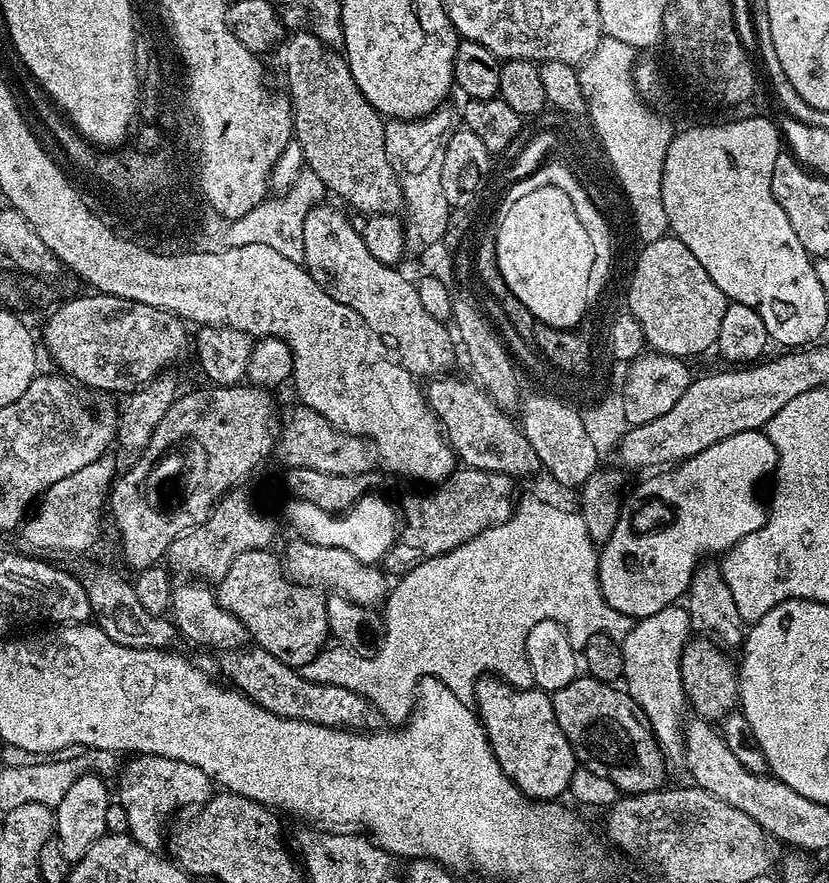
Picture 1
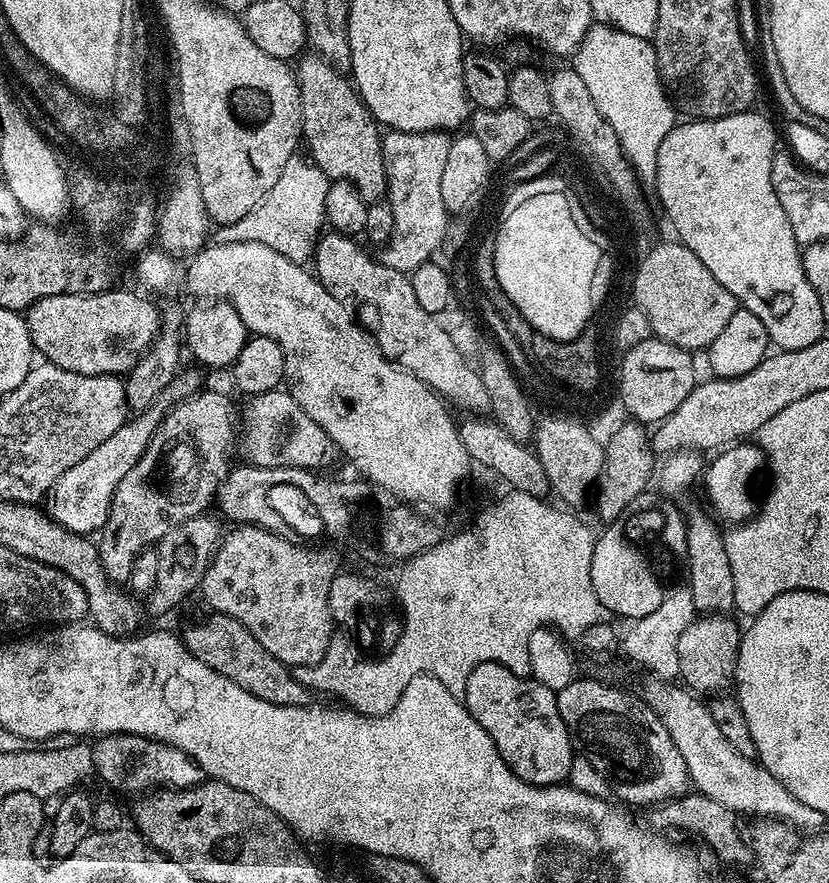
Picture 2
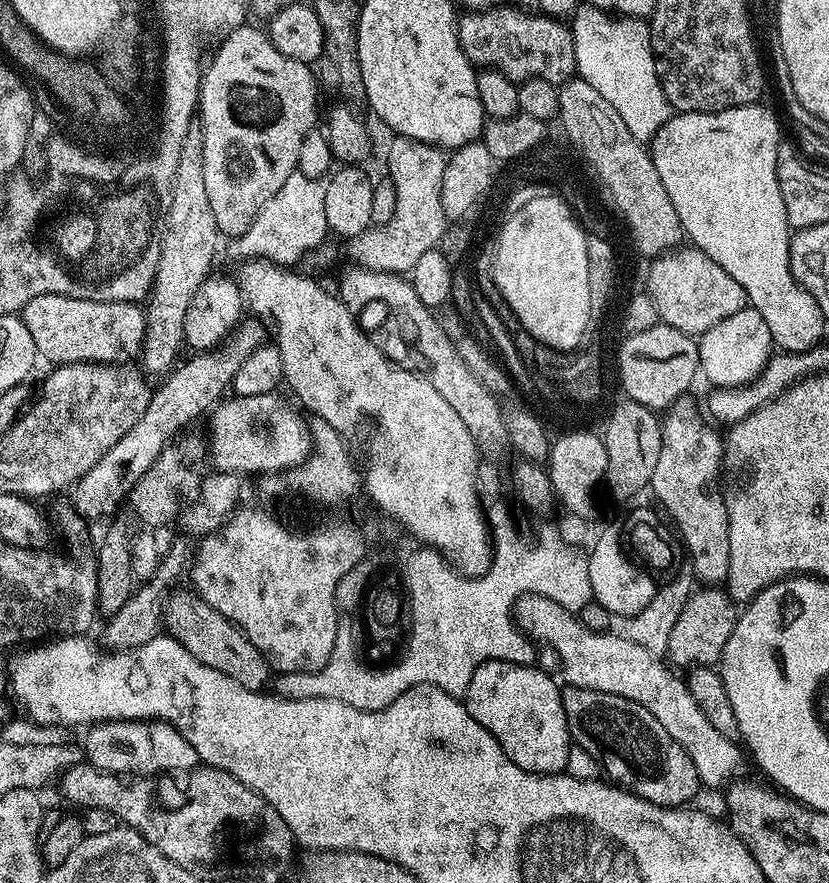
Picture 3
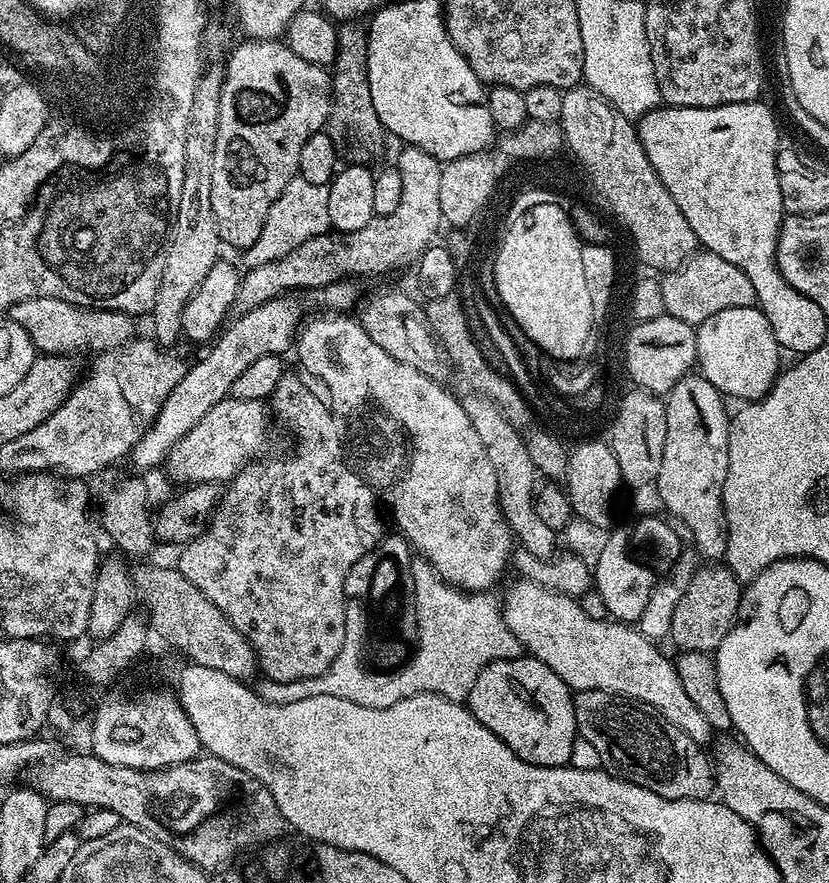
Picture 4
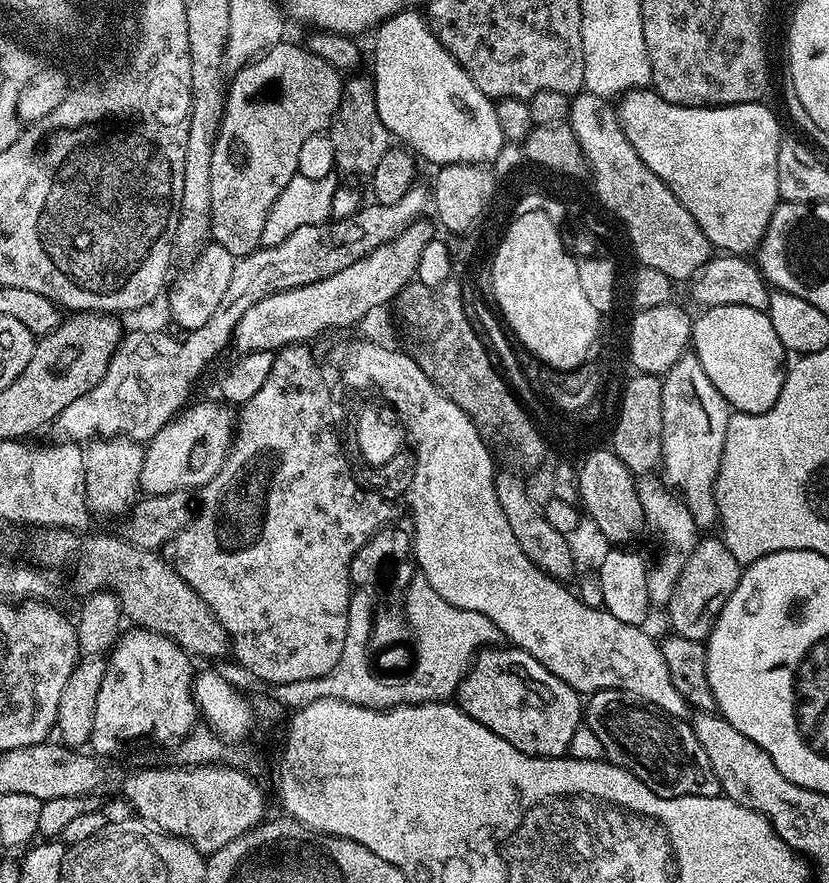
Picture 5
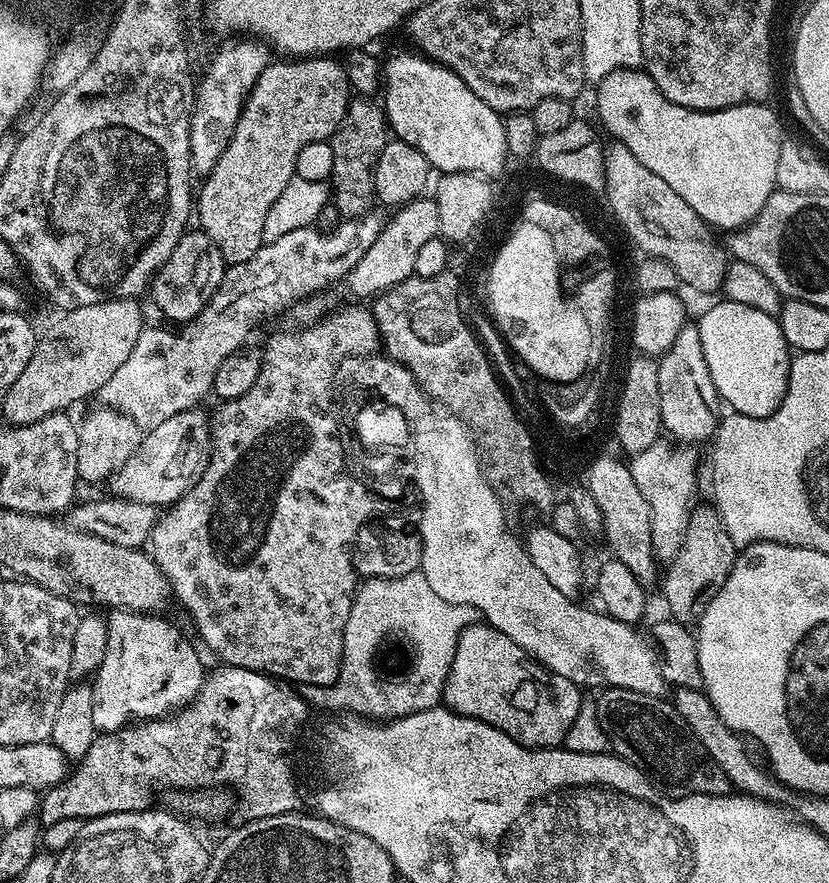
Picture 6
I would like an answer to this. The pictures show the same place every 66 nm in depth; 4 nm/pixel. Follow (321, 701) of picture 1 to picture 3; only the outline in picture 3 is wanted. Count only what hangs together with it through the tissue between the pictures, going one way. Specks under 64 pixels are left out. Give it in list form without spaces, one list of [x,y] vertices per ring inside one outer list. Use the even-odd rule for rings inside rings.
[[[173,591],[164,610],[164,628],[167,635],[186,646],[186,650],[190,650],[190,654],[194,654],[198,662],[211,666],[213,670],[219,670],[226,674],[226,678],[234,678],[238,686],[246,686],[246,690],[255,692],[265,691],[270,684],[270,665],[268,659],[258,650],[258,646],[254,646],[254,642],[246,638],[246,634],[237,624],[231,624],[222,614],[218,614],[218,610],[201,600],[195,591],[180,591]]]

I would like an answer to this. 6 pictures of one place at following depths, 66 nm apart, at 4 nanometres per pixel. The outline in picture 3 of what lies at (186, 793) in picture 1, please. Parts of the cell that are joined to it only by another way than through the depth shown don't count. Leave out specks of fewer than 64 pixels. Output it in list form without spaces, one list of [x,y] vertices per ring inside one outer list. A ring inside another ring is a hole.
[[[109,720],[87,729],[88,741],[83,742],[82,748],[86,753],[87,763],[103,772],[113,772],[115,776],[125,778],[147,778],[161,774],[179,774],[191,772],[201,763],[200,756],[190,746],[190,742],[175,726],[162,720]]]

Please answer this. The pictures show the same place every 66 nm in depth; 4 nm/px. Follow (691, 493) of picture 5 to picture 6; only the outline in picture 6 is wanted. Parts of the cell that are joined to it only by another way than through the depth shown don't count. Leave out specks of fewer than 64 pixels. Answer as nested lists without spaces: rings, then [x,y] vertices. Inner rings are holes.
[[[685,323],[676,331],[672,344],[658,360],[658,398],[660,399],[660,423],[673,441],[684,446],[697,446],[711,441],[716,425],[722,419],[722,401],[710,378],[710,366],[706,366],[706,354],[702,354],[702,338],[695,323]]]

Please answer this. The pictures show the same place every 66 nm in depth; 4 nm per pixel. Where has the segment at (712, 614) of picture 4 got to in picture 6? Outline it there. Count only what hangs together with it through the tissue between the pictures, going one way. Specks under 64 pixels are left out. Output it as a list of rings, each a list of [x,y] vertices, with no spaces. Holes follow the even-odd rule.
[[[693,507],[682,550],[678,550],[672,563],[667,565],[665,572],[668,573],[662,576],[664,600],[668,603],[667,615],[681,624],[691,625],[699,621],[706,606],[716,597],[718,590],[722,590],[737,555],[738,545],[730,538],[730,534],[726,534],[726,526],[722,526],[722,518],[715,507]]]

